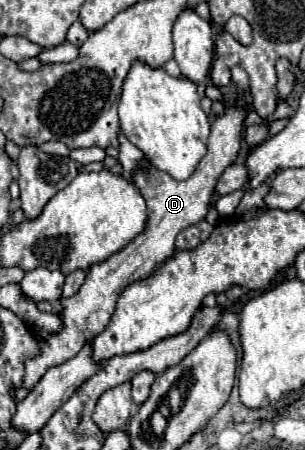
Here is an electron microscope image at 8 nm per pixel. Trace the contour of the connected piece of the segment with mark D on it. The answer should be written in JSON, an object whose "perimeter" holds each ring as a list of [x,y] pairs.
{"perimeter":[[[248,105],[230,107],[224,111],[224,115],[212,119],[208,153],[202,157],[196,171],[186,181],[176,181],[168,173],[162,173],[154,167],[132,177],[134,185],[144,195],[148,211],[150,211],[150,219],[148,219],[146,229],[134,241],[130,241],[122,251],[114,253],[104,263],[92,265],[88,275],[86,275],[84,285],[80,287],[80,291],[74,297],[60,299],[60,303],[62,303],[60,319],[62,319],[64,327],[56,335],[40,333],[42,355],[26,361],[26,377],[24,377],[24,385],[20,389],[16,389],[16,401],[22,401],[28,395],[28,391],[40,381],[40,377],[46,373],[46,369],[72,359],[82,349],[82,345],[86,341],[92,341],[96,335],[100,335],[106,329],[106,325],[110,323],[110,317],[116,309],[116,301],[122,295],[124,287],[128,287],[134,281],[148,279],[158,267],[162,267],[164,261],[168,261],[174,255],[176,235],[182,229],[200,223],[206,217],[208,205],[210,205],[210,195],[216,187],[218,177],[238,157],[242,131],[244,131],[244,119],[246,119],[248,111],[250,111]]]}

